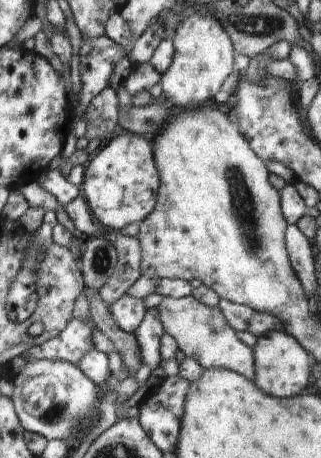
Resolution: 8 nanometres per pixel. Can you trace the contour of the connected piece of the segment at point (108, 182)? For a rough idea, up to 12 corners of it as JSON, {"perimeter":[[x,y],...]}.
{"perimeter":[[119,130],[94,157],[82,193],[119,232],[156,204],[153,143]]}

